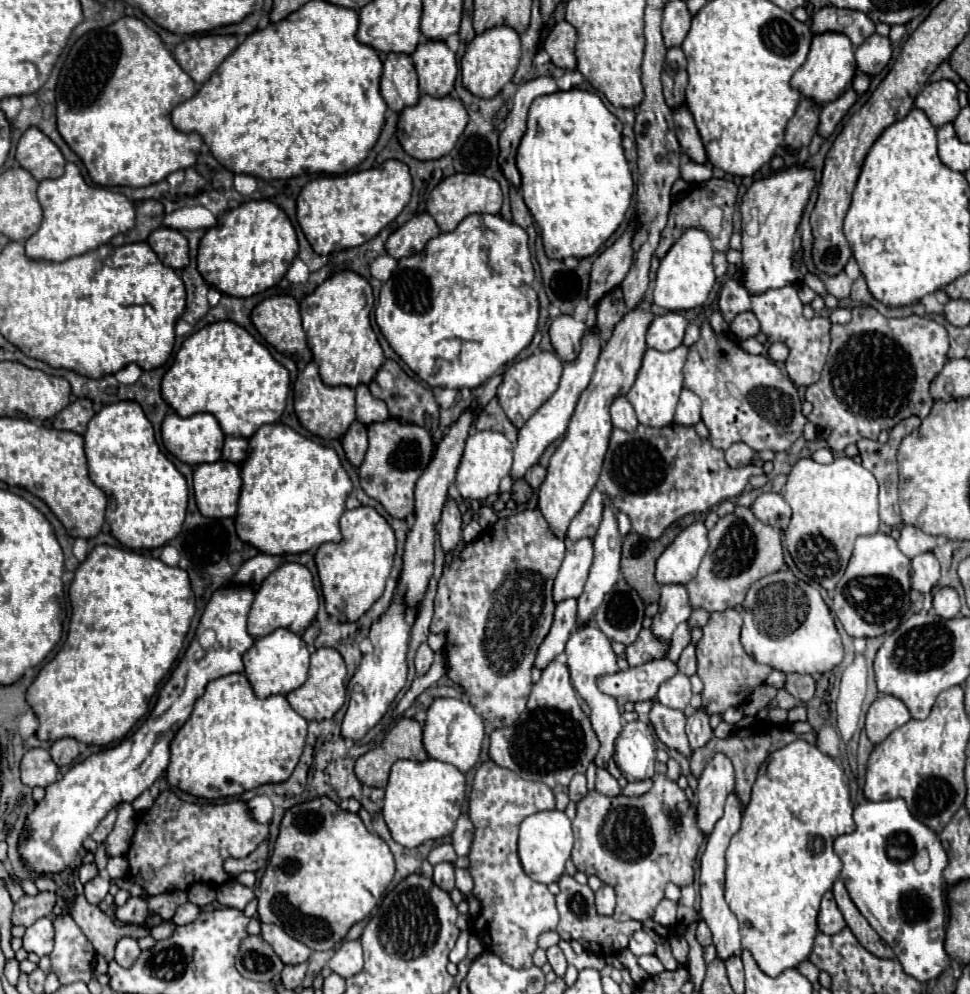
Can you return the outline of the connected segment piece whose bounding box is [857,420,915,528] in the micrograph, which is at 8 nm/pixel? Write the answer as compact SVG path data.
M909 420L899 422L891 432L885 444L877 440L863 438L857 442L861 464L877 478L879 482L879 518L883 524L895 528L901 524L899 502L897 502L897 448L901 440L911 434L915 426Z

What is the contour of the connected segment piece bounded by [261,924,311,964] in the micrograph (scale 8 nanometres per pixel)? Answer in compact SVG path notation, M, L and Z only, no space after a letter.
M263 924L261 936L265 942L271 944L275 954L283 960L283 964L301 964L311 956L311 950L305 944L291 938L285 930L281 930L275 924Z

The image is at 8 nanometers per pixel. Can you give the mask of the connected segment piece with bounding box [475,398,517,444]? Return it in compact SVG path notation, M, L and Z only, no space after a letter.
M493 398L477 416L475 420L475 428L477 430L495 430L505 434L513 444L517 442L517 428L509 422L509 418L505 416L505 412L501 410L501 406L497 404L497 398Z

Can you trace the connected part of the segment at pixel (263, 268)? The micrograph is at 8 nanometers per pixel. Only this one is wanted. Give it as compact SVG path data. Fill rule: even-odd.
M251 200L245 202L225 214L219 216L217 224L213 228L209 228L205 232L205 236L201 238L199 244L199 254L197 254L197 270L201 270L203 280L217 288L219 292L227 294L227 296L235 296L235 298L249 298L253 294L265 292L267 288L275 286L287 272L287 268L291 266L293 258L297 256L297 236L295 230L289 222L289 218L285 216L285 212L267 202L267 200Z

